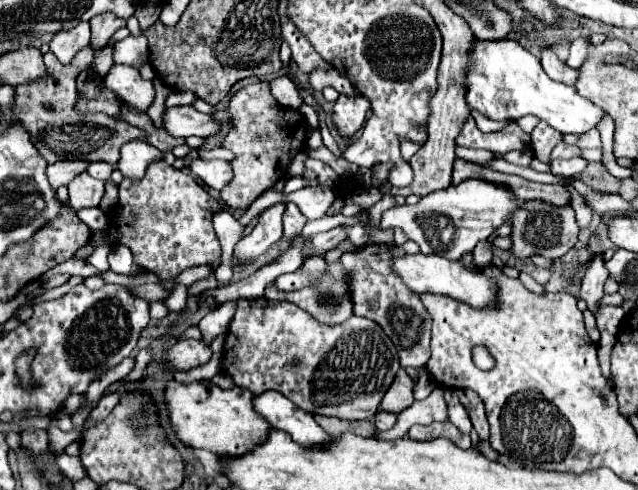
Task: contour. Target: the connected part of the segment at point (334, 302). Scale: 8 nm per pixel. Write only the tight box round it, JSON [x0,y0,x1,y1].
[265,261,353,325]

